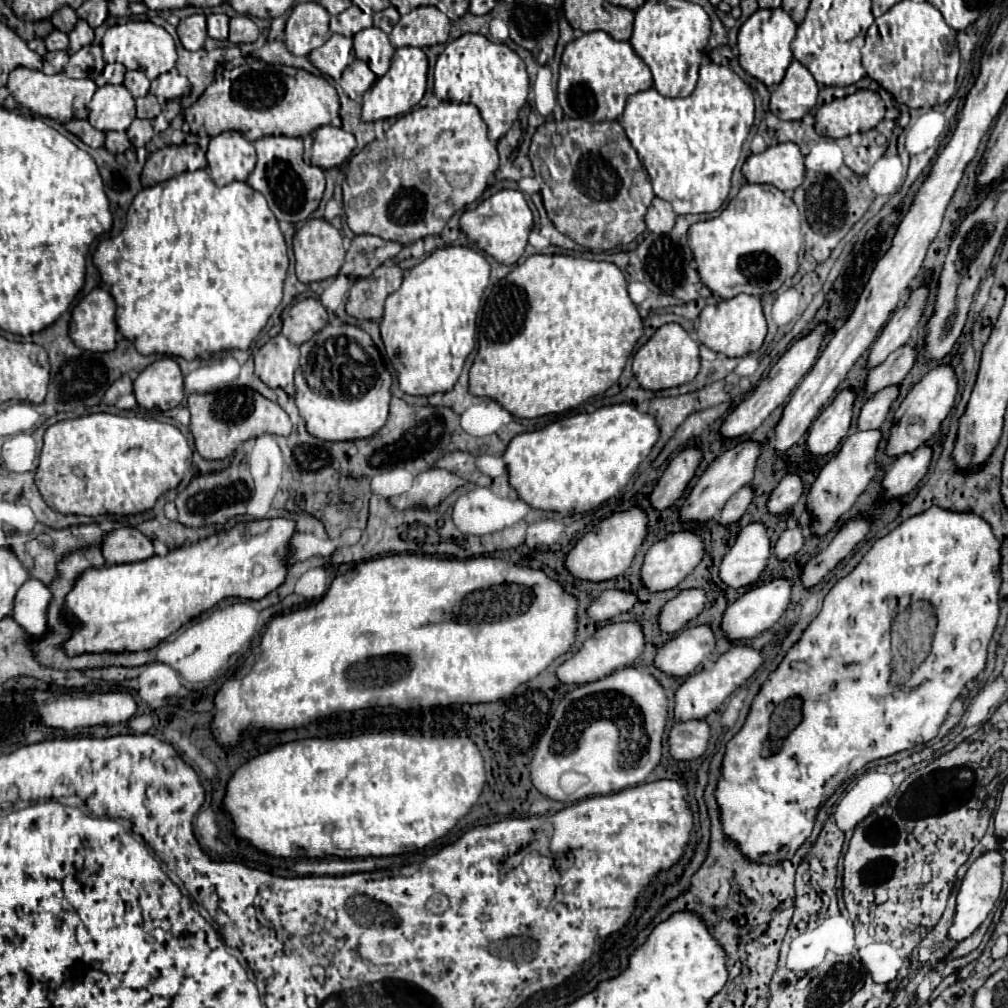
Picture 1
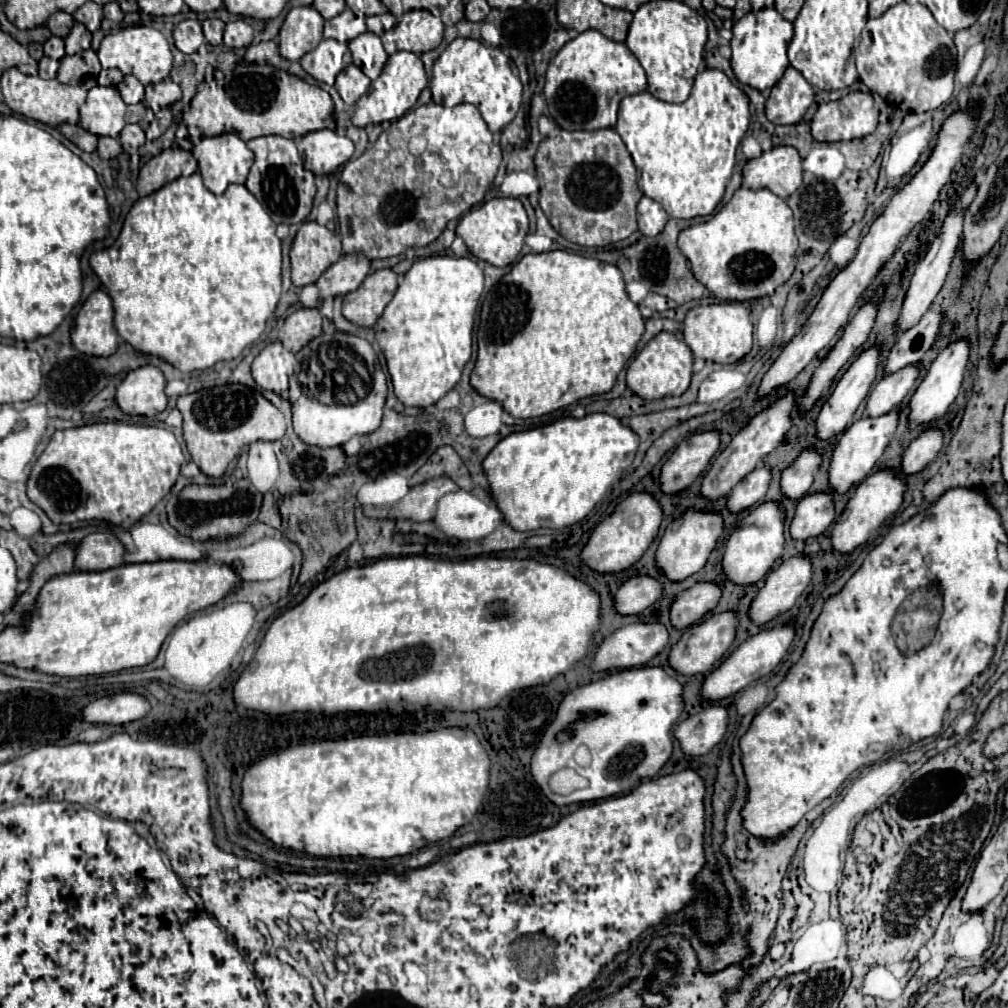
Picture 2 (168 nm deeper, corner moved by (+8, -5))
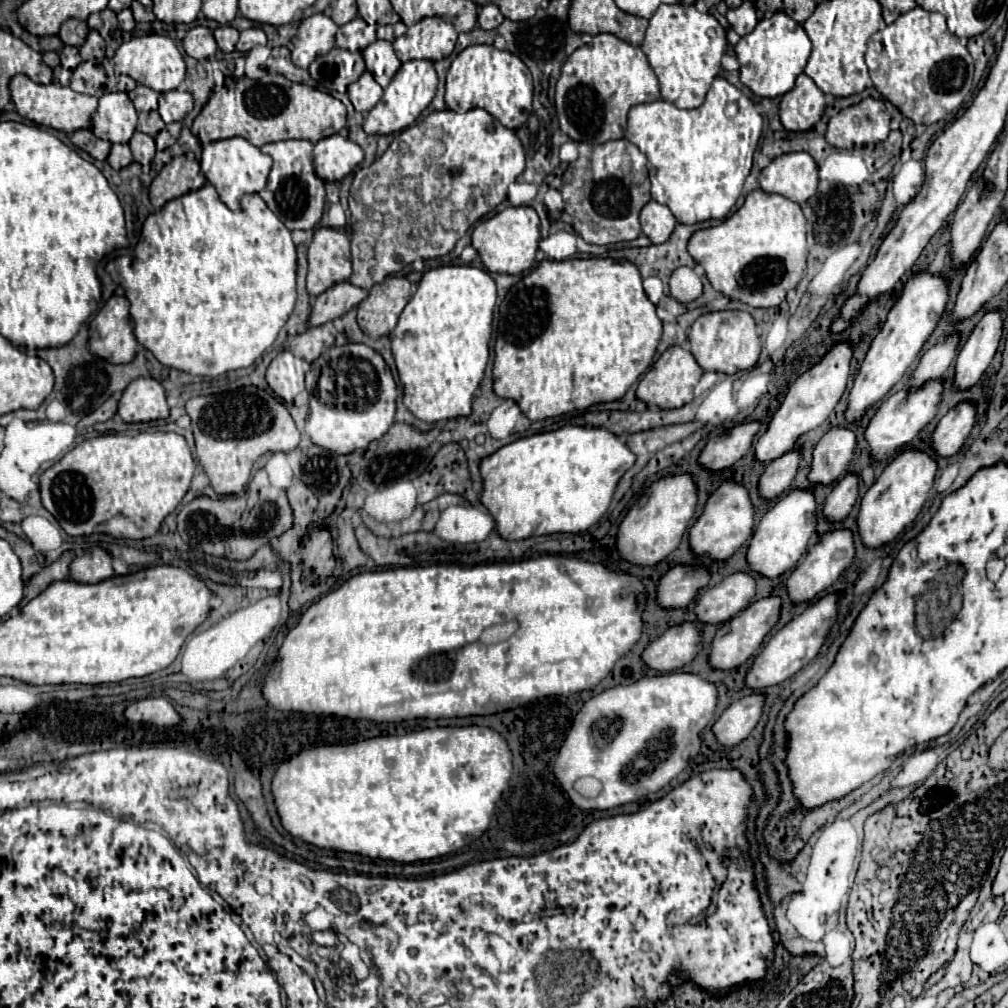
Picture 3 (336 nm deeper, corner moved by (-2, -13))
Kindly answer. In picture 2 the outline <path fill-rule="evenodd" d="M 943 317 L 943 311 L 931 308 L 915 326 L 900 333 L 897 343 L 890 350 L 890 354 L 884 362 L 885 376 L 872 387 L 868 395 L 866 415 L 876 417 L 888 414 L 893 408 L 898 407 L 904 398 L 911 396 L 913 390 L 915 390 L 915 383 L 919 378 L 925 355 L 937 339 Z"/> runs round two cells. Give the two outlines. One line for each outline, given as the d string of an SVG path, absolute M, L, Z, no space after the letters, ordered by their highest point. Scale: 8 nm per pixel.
M931 308L915 326L902 331L884 362L885 374L892 374L911 363L923 362L937 339L943 317L943 311Z
M923 362L911 363L892 374L885 374L868 395L866 415L876 417L888 414L904 398L911 396L922 366Z

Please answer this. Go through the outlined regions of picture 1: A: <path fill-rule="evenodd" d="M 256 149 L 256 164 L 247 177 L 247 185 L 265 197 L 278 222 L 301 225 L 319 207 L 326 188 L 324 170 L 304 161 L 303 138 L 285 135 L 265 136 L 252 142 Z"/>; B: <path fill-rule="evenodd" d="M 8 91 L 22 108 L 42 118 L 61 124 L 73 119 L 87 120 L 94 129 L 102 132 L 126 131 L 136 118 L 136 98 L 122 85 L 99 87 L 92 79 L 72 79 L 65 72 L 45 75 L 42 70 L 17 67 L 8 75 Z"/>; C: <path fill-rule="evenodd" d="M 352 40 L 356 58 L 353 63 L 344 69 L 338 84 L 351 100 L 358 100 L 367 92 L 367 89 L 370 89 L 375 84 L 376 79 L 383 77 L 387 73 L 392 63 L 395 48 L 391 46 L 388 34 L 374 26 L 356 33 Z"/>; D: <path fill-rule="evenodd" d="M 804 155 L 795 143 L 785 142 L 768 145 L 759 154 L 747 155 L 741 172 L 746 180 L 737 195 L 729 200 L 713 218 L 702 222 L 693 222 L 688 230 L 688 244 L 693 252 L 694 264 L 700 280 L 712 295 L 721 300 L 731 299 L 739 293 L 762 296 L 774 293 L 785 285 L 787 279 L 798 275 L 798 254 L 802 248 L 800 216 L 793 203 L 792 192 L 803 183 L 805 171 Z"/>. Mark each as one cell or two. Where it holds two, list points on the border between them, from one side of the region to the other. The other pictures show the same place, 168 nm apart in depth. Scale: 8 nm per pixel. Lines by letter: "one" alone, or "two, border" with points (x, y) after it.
A: one
B: two, border (98, 88), (87, 103), (87, 119)
C: two, border (356, 58), (362, 60), (378, 77)
D: two, border (746, 183), (772, 184), (790, 195)

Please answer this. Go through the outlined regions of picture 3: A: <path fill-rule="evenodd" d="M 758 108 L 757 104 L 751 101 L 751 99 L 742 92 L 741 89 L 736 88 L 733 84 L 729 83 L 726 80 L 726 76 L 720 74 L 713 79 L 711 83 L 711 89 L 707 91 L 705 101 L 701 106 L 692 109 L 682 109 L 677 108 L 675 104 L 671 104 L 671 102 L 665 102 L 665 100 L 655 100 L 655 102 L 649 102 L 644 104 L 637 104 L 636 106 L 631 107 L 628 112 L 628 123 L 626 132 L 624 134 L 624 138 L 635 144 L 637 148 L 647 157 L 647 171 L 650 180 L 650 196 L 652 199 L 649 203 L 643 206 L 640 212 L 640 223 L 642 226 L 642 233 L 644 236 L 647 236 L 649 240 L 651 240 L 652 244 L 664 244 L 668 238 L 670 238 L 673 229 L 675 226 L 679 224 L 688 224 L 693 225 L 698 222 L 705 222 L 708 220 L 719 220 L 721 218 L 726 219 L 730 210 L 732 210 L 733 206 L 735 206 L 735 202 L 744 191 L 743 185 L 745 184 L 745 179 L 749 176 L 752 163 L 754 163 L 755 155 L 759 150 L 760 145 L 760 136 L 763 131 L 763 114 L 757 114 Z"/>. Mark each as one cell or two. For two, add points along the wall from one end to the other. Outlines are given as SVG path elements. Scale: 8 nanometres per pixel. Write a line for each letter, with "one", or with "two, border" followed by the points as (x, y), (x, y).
A: two, border (652, 199), (663, 203), (678, 222)

